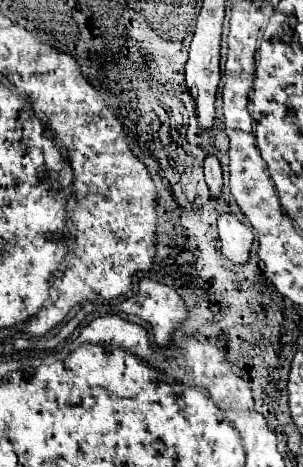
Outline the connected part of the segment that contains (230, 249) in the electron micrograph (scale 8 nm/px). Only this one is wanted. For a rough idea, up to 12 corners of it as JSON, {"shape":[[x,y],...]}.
{"shape":[[231,211],[219,213],[223,255],[245,263],[251,229]]}

